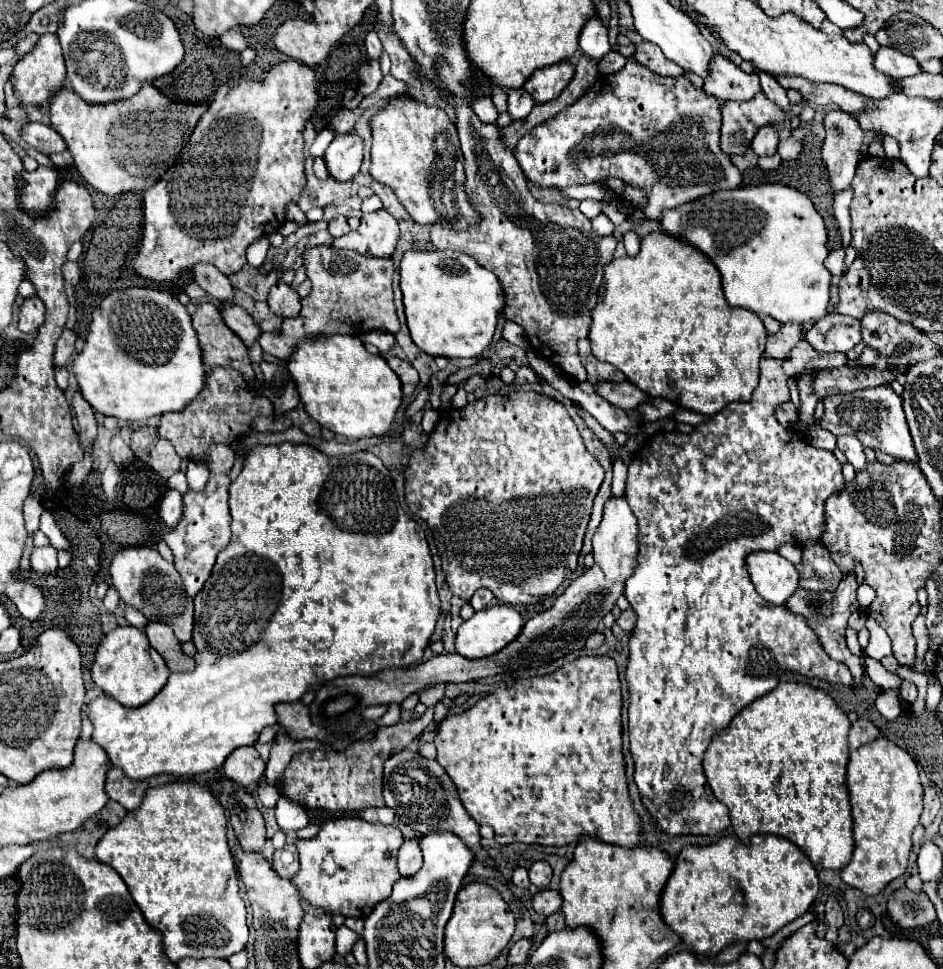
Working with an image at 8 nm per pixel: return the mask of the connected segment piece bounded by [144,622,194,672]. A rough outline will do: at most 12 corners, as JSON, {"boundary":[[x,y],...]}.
{"boundary":[[148,622],[152,648],[170,672],[194,668],[180,642],[162,622]]}

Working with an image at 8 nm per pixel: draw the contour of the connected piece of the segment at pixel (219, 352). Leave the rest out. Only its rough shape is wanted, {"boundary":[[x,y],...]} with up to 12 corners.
{"boundary":[[200,304],[192,326],[206,368],[234,368],[252,386],[246,344]]}

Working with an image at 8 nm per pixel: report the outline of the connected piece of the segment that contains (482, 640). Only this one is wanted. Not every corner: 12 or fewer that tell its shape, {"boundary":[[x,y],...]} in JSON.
{"boundary":[[514,606],[478,610],[458,628],[456,652],[492,656],[520,634]]}

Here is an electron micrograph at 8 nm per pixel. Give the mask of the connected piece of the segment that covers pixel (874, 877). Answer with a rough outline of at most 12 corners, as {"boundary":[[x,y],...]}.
{"boundary":[[886,738],[850,754],[854,856],[878,894],[908,866],[922,784]]}

